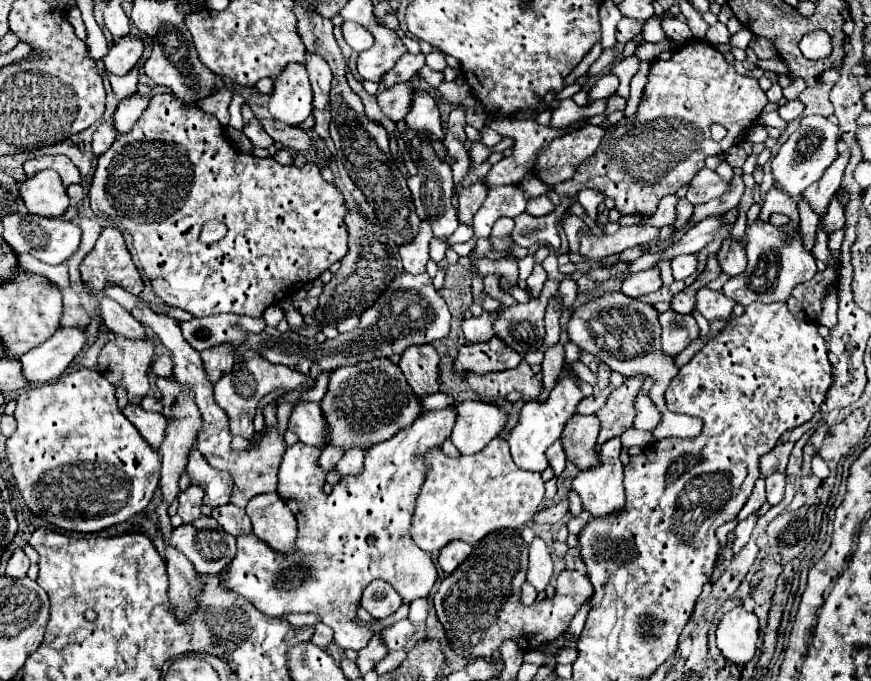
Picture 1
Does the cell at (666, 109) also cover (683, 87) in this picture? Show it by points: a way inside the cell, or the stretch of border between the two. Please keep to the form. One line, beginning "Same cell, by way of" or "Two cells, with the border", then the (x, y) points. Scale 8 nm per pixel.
Same cell, by way of (678, 102)

